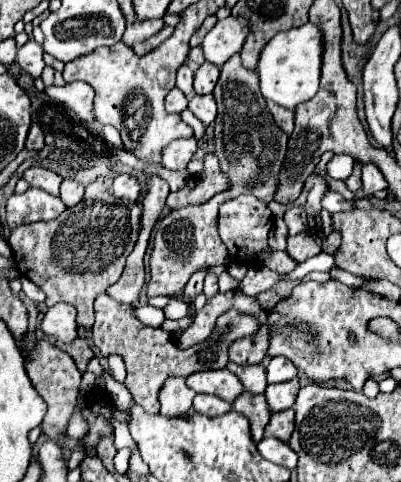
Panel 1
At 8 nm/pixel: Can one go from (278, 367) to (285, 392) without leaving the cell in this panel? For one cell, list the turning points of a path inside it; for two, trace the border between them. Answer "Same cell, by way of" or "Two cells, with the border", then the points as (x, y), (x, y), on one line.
Two cells, with the border (268, 384), (288, 382), (289, 380), (298, 377)

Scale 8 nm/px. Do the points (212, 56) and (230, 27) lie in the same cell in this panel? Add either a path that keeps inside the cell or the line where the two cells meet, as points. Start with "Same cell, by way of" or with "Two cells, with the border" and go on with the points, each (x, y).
Same cell, by way of (226, 50)

